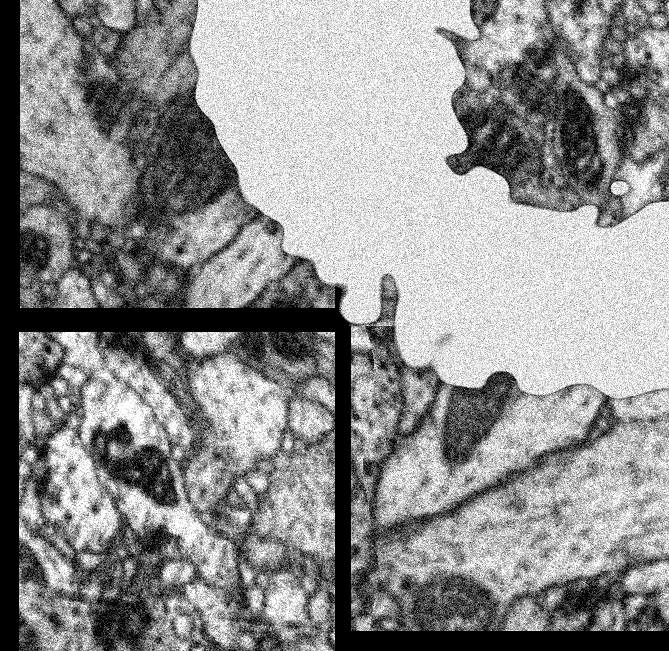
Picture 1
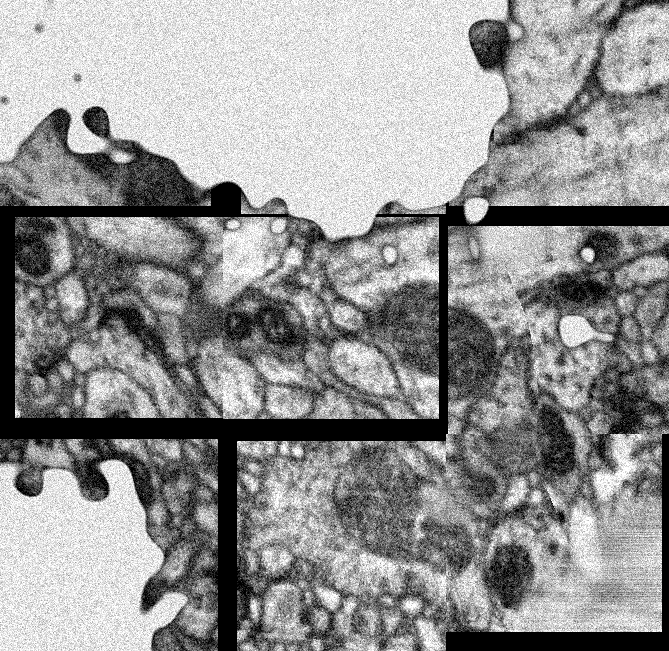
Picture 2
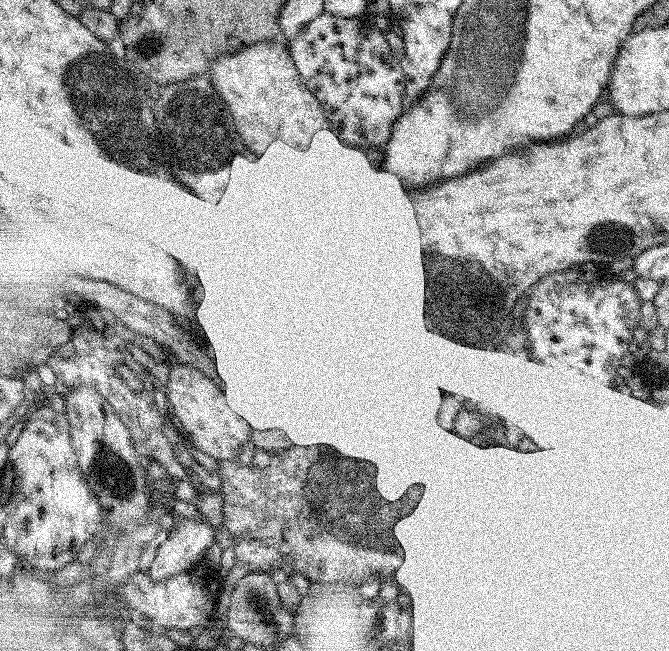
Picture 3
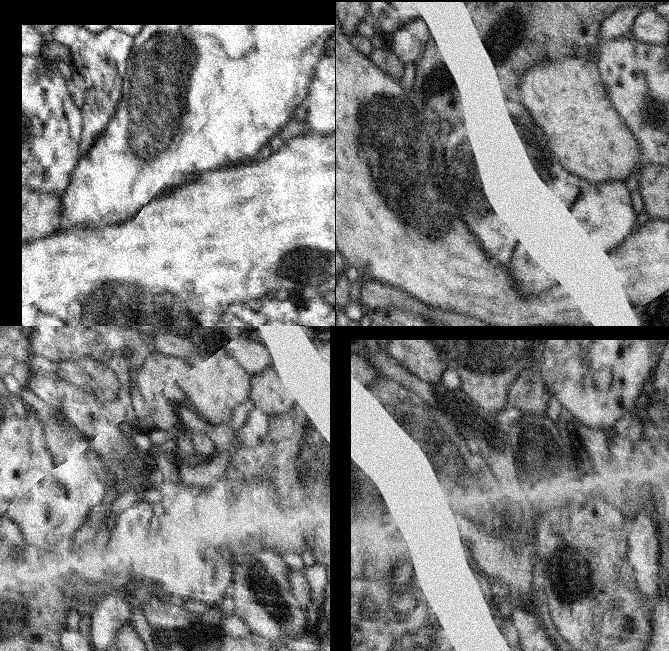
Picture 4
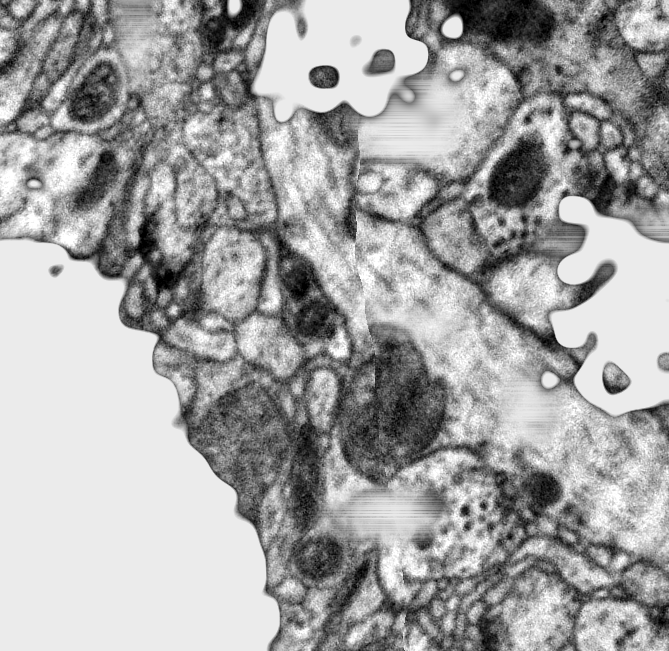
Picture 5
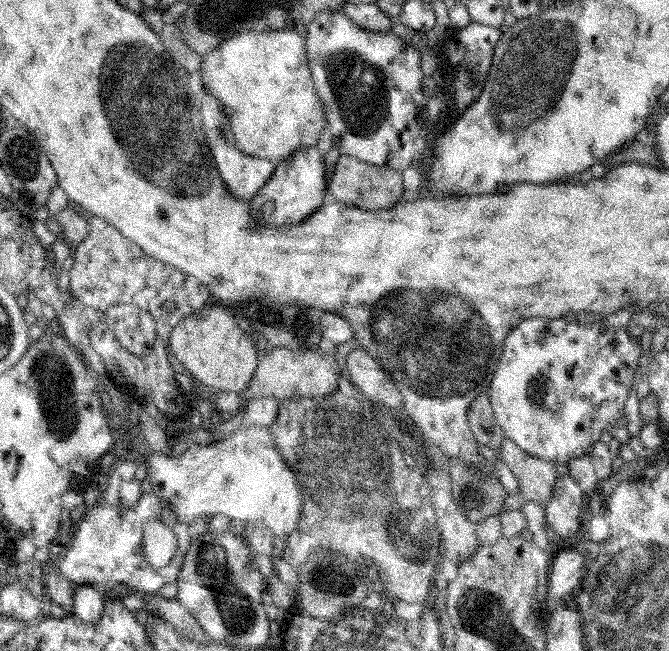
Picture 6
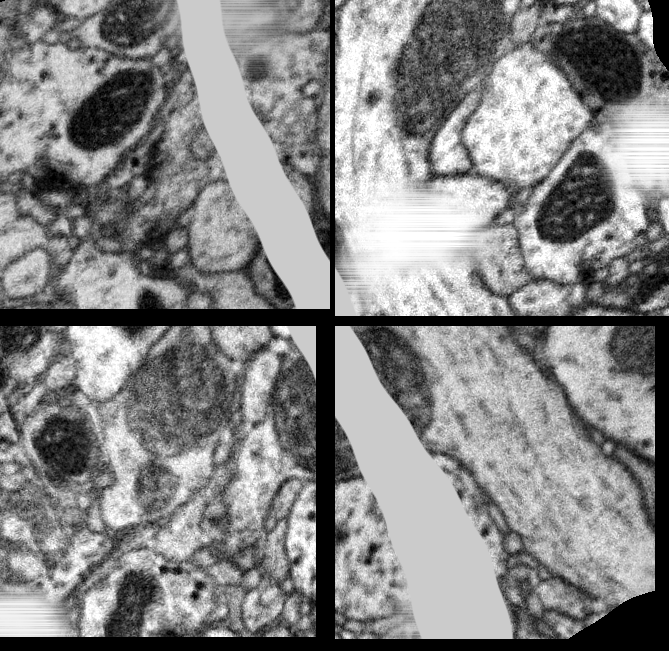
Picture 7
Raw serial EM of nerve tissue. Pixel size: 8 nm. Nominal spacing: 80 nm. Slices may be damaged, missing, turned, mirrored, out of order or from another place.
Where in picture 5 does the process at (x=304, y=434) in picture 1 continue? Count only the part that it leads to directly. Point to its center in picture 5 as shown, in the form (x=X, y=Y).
(x=264, y=341)

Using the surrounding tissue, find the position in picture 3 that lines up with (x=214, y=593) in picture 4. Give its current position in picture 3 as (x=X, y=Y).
(x=202, y=618)

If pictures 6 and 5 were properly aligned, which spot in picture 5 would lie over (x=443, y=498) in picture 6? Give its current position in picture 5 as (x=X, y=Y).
(x=285, y=538)

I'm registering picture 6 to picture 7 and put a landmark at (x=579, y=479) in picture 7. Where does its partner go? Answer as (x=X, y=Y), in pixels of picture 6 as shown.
(x=605, y=214)

